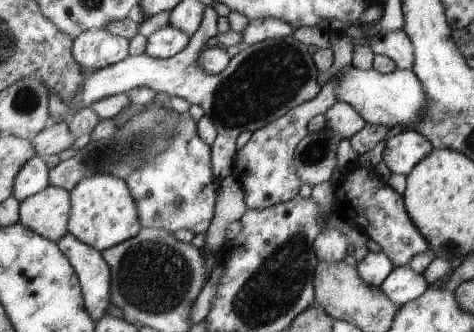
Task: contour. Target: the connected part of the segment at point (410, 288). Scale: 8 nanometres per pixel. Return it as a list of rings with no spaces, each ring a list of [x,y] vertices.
[[[402,265],[395,267],[395,270],[379,287],[383,289],[384,294],[392,302],[402,306],[424,294],[429,288],[429,283],[423,274],[414,272],[412,268]]]

